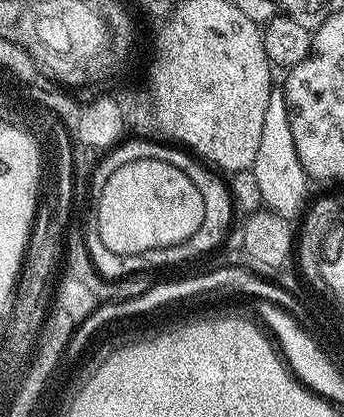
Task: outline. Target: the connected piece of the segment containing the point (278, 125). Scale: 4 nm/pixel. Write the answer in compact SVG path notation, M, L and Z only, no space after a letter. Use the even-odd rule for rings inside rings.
M279 88L272 89L269 108L265 108L265 124L261 128L261 145L257 148L257 160L253 171L258 187L261 188L263 206L277 216L295 220L304 213L309 202L309 199L307 200L309 175L297 154L297 144L293 142L291 116L284 91Z

